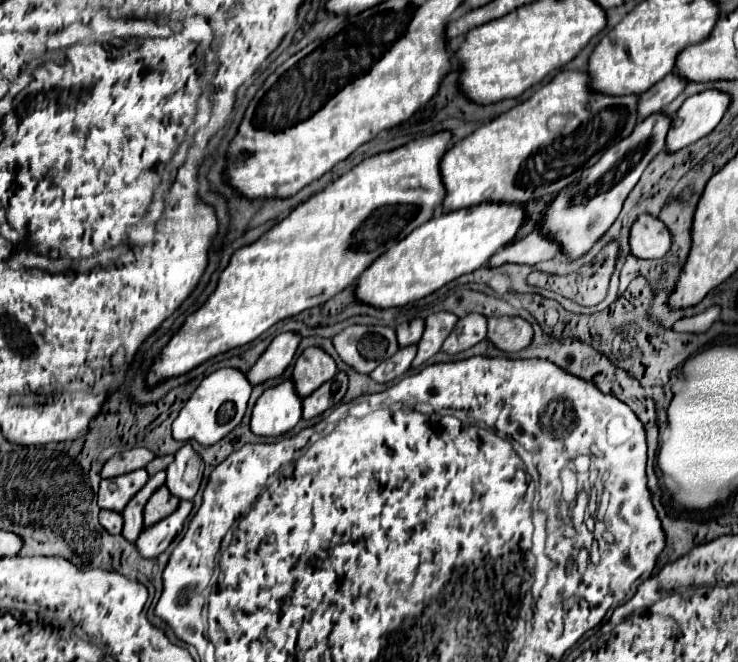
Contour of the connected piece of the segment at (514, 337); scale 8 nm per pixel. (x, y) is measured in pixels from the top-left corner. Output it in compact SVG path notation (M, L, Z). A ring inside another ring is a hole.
M489 317L487 339L505 353L517 353L531 343L533 327L523 317Z

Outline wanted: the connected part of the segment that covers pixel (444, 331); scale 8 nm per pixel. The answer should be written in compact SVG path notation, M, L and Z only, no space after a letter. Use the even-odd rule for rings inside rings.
M437 311L425 319L425 333L417 345L419 351L413 361L413 367L423 365L429 357L433 357L441 349L443 341L449 337L449 333L457 325L457 321L459 321L459 317L449 311Z

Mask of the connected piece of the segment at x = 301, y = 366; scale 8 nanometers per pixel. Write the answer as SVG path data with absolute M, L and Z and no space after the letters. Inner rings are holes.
M307 347L293 369L295 387L301 397L311 395L317 387L321 387L325 381L329 381L337 373L337 365L333 357L321 349L321 347Z

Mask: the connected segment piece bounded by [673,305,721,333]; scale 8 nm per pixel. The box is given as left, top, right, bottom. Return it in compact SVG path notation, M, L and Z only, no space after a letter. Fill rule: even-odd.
M713 305L713 307L705 309L705 311L699 313L699 315L683 317L683 319L675 321L673 329L675 329L675 331L687 331L687 333L705 333L705 331L711 327L711 323L713 323L715 319L719 319L719 315L721 315L721 307L719 307L719 305Z

